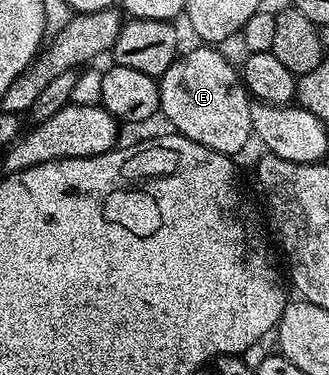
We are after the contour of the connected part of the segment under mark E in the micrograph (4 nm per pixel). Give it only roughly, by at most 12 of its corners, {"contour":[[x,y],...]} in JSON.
{"contour":[[212,45],[159,76],[177,135],[239,156],[253,98]]}

